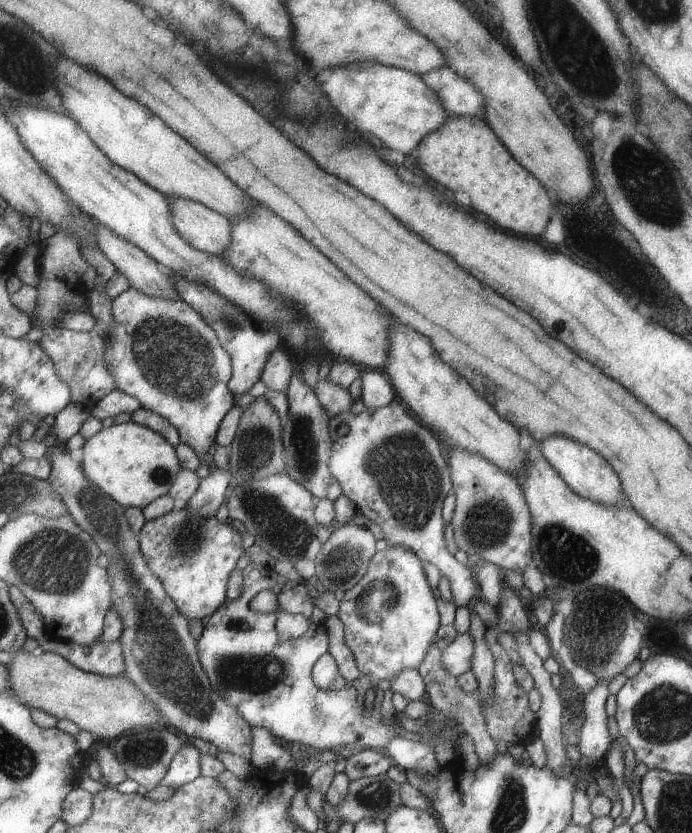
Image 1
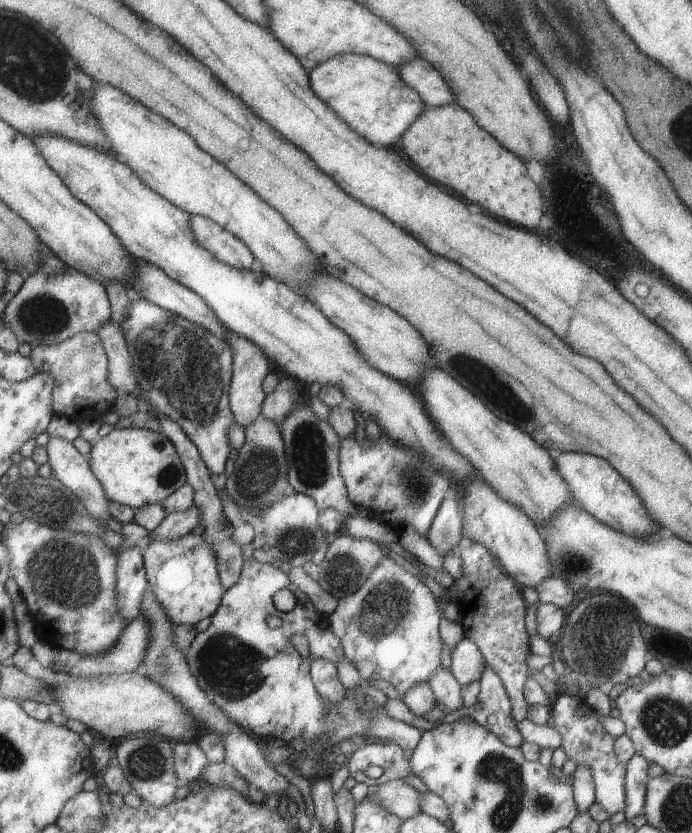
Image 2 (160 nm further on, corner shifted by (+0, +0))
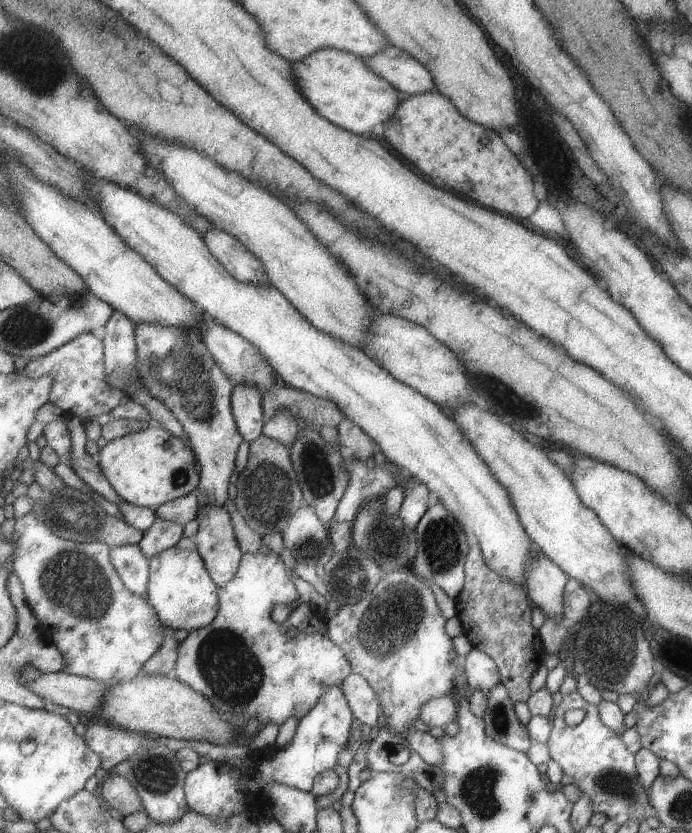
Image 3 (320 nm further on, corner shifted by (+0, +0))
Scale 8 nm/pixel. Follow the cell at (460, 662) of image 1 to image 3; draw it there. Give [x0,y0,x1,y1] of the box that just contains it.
[461,647,500,695]

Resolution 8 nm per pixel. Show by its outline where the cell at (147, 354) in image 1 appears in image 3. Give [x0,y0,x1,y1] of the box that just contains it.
[136,322,245,508]

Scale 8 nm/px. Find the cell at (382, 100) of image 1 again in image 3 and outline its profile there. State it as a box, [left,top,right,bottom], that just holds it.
[293,48,407,136]

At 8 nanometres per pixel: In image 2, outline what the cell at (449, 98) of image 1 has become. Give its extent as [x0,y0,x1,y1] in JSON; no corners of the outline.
[397,58,453,106]

